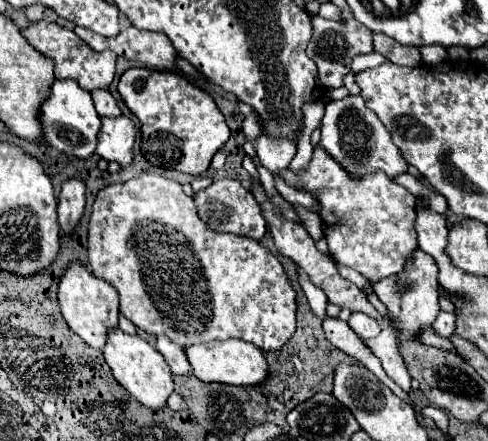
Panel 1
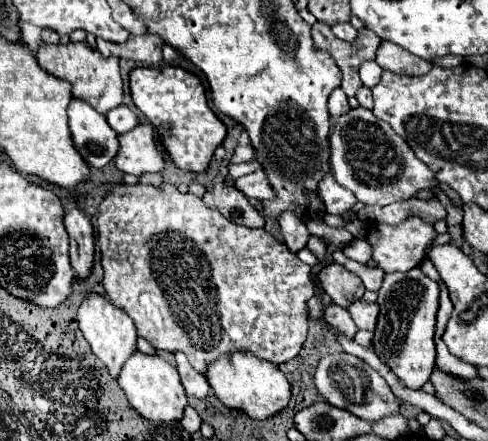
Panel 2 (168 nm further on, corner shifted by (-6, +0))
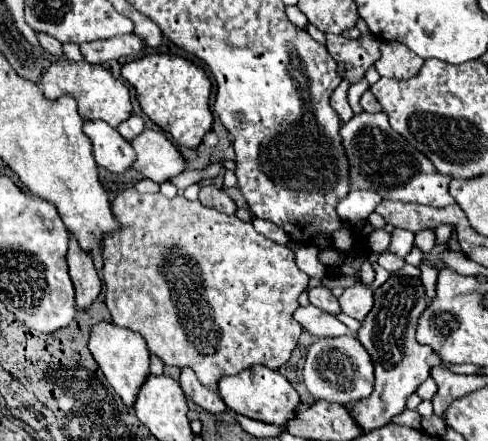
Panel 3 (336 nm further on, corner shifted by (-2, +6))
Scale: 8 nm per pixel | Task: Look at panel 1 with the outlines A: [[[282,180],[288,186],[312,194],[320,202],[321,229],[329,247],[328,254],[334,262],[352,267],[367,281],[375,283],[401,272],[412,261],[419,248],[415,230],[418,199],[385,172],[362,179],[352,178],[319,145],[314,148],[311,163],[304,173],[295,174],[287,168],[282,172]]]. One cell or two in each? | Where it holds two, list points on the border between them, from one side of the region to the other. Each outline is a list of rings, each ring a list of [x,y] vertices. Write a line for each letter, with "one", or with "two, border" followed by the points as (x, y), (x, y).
A: one

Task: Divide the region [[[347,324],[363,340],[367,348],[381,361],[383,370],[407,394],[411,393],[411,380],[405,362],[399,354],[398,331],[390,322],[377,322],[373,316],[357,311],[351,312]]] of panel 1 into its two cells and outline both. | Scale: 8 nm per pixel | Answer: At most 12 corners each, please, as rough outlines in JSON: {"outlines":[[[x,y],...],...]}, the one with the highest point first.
{"outlines":[[[351,312],[347,324],[361,340],[381,332],[373,316]],[[385,319],[363,343],[407,394],[412,377],[399,354],[398,331]]]}

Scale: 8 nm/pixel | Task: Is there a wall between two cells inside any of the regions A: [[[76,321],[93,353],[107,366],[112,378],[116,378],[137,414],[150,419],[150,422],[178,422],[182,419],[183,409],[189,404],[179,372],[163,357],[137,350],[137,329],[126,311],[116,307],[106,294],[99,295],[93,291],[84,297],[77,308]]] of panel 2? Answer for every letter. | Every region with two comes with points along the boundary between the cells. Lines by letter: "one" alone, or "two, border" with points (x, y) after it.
A: two, border (136, 349), (122, 365), (116, 378)

